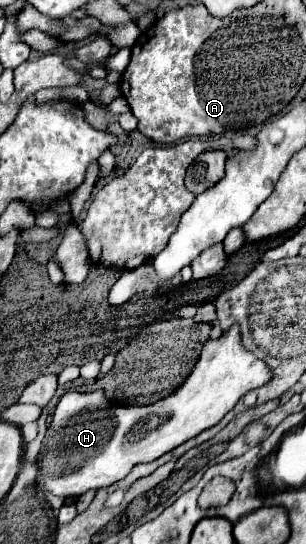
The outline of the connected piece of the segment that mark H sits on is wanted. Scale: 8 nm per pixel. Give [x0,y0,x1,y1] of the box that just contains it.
[36,325,272,497]

